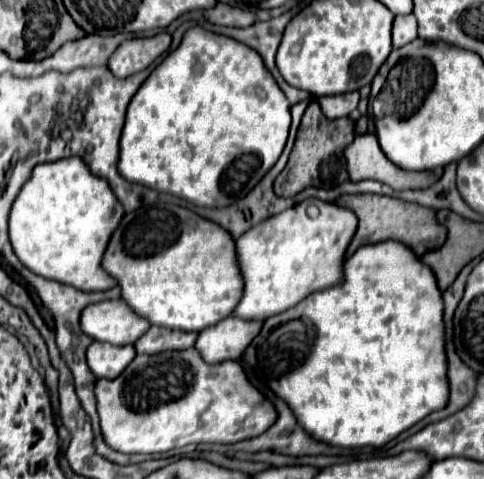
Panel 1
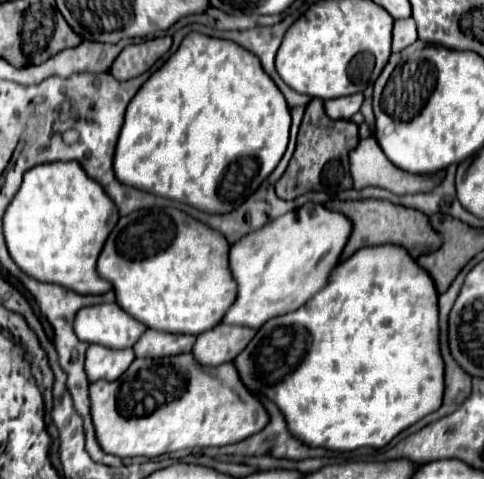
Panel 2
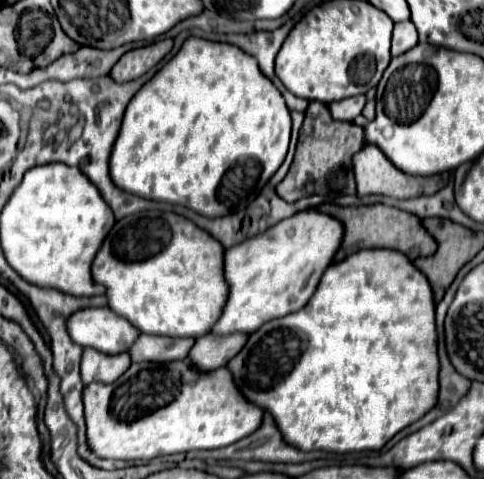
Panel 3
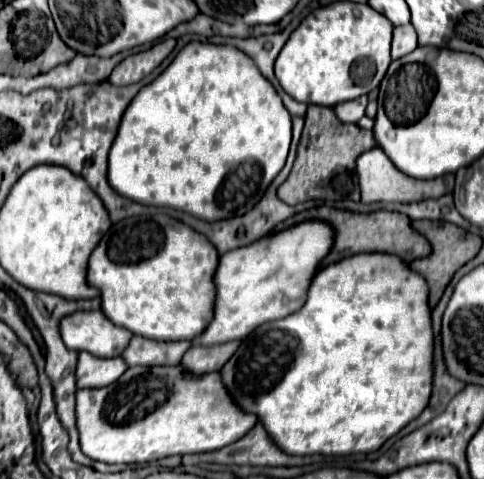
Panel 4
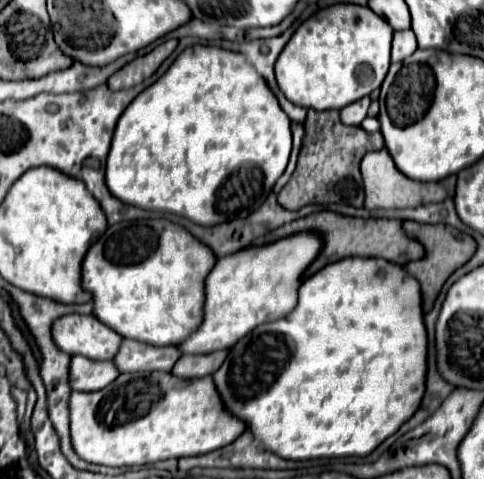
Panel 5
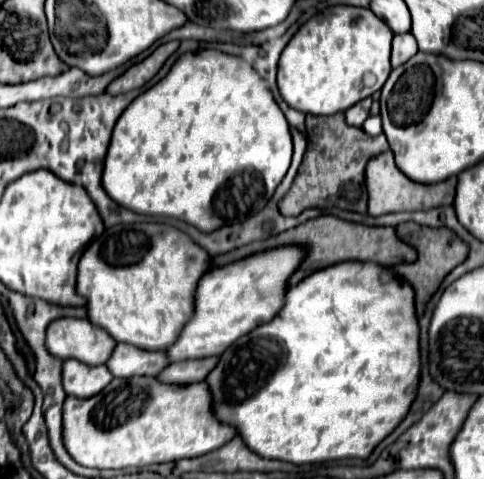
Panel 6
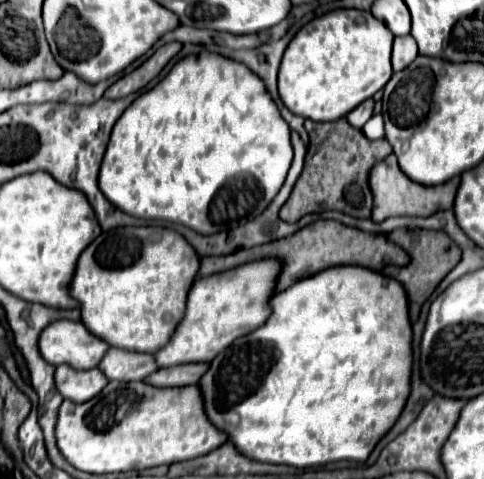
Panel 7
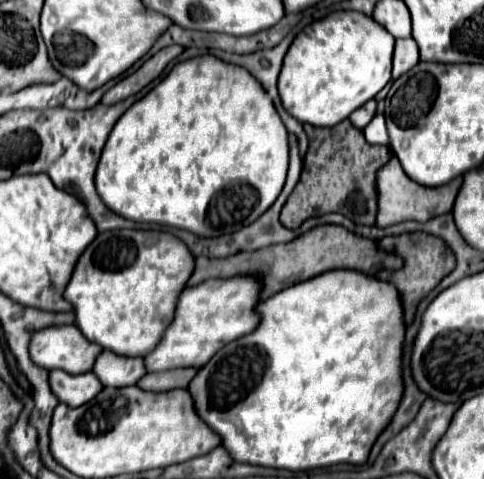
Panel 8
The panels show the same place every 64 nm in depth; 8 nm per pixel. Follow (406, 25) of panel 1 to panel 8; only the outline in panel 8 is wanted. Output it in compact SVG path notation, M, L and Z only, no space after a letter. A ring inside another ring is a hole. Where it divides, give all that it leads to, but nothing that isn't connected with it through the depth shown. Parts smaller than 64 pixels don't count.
M412 38L406 40L396 40L396 48L394 48L394 70L392 70L392 78L400 78L402 74L406 74L410 68L414 68L420 62L418 58L418 44Z

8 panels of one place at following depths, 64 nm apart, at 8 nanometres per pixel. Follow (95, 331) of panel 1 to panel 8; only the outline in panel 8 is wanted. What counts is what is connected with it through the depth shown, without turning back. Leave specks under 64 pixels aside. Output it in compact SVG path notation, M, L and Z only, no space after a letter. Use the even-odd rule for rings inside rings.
M74 324L50 326L32 334L28 346L30 358L44 370L66 370L68 374L84 374L92 370L92 364L100 350L88 344Z

